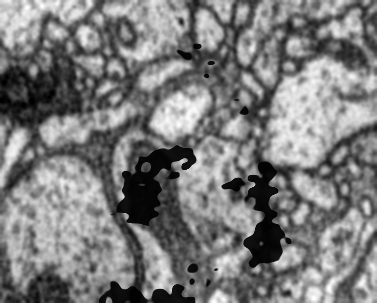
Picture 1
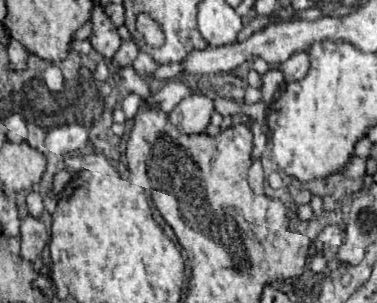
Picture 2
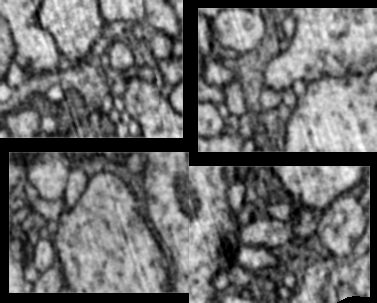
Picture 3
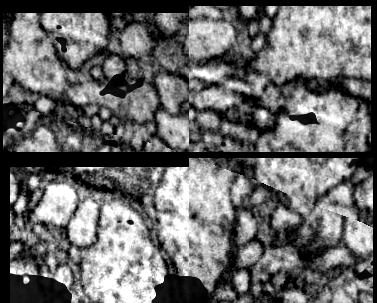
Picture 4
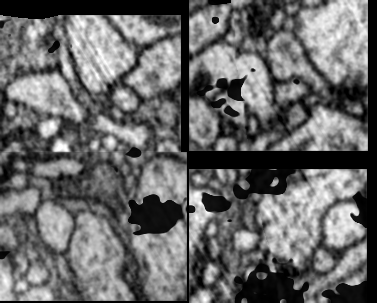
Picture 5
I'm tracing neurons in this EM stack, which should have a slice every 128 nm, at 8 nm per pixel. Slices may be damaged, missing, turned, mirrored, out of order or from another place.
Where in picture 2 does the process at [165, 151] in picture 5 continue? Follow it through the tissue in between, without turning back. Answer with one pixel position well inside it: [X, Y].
[193, 115]

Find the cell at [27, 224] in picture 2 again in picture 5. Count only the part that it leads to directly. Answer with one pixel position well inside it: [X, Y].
[38, 275]

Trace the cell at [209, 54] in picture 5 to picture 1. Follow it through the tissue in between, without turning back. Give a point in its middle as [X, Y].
[208, 33]

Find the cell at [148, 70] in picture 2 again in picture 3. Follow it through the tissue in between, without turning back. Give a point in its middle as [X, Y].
[162, 46]

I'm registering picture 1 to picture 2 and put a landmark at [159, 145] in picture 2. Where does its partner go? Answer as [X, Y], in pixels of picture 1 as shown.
[135, 151]

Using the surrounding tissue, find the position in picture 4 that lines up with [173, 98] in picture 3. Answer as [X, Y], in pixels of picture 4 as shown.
[169, 132]

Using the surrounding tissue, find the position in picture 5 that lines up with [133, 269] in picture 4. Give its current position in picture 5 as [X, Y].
[105, 265]

